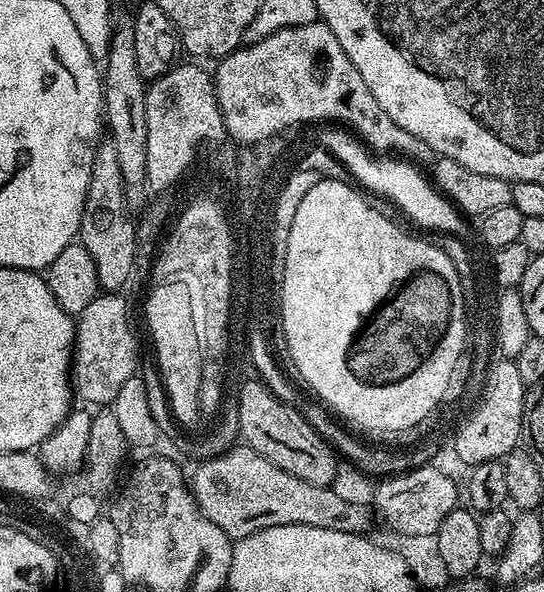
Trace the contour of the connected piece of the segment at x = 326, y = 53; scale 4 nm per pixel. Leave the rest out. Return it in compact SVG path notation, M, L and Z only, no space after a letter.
M319 19L314 23L274 31L258 43L235 49L228 57L219 58L217 65L220 66L214 69L216 100L220 103L221 113L227 115L229 128L236 133L236 137L256 140L257 137L264 137L264 134L273 133L273 129L279 129L287 121L297 121L303 117L339 116L344 117L340 125L354 131L355 136L377 154L391 155L417 167L431 166L434 160L429 145L410 135L410 131L402 131L394 119L390 119L390 115L378 107L378 99L370 95L370 87L366 87L362 75L358 75L346 51L342 51L342 43L334 39L334 31L330 31L330 27Z

